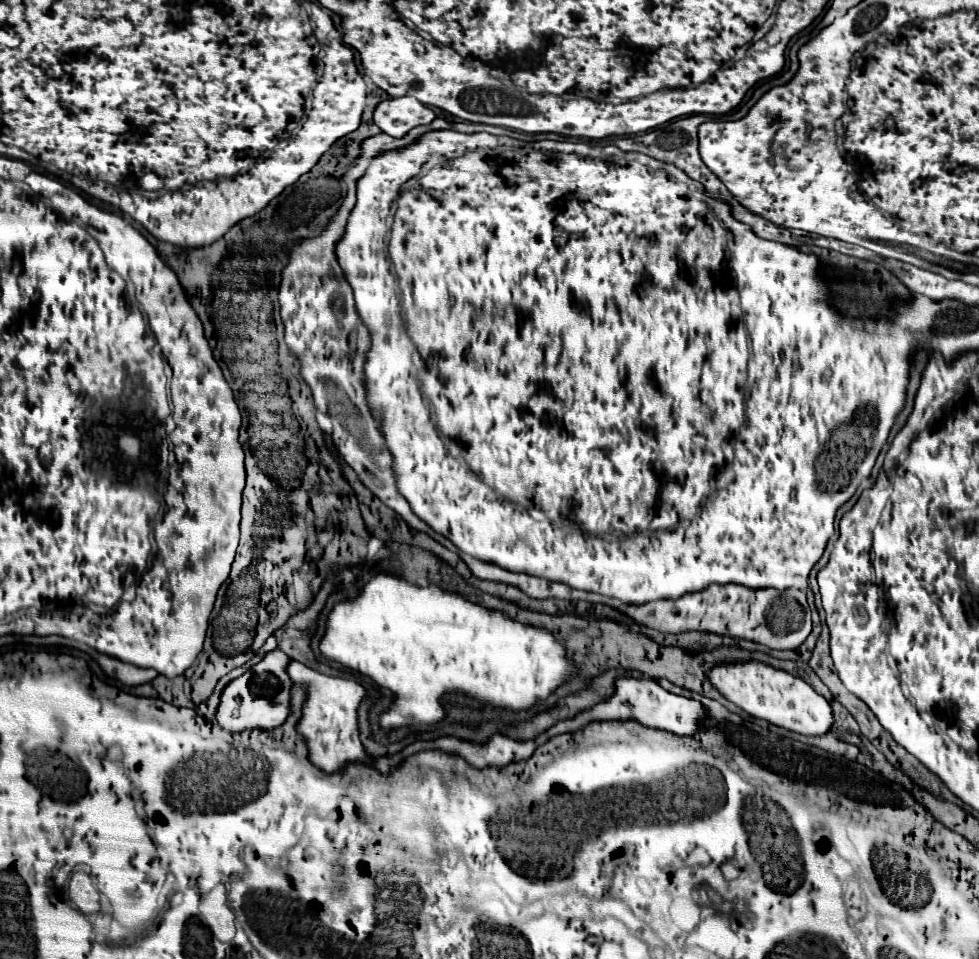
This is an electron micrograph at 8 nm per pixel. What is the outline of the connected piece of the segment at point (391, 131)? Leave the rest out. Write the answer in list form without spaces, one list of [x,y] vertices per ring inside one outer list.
[[[415,97],[387,99],[375,109],[375,125],[381,127],[391,137],[405,137],[417,125],[429,125],[435,113]]]

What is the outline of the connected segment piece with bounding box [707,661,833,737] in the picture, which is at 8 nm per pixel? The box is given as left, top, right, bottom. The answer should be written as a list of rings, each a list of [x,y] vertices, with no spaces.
[[[747,661],[717,665],[707,673],[707,677],[723,697],[727,697],[731,703],[735,703],[753,717],[765,719],[777,727],[791,729],[795,733],[809,737],[819,737],[831,731],[833,713],[829,701],[823,695],[819,695],[809,683],[787,671],[773,669],[771,665],[759,661]]]

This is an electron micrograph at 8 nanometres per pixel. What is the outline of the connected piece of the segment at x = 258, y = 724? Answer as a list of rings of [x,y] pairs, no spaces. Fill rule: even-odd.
[[[275,649],[261,663],[251,667],[245,675],[231,681],[221,695],[221,705],[215,715],[219,725],[229,731],[275,729],[275,727],[283,725],[291,713],[289,699],[291,699],[293,681],[291,681],[291,677],[287,677],[289,661],[291,659],[281,649]]]

